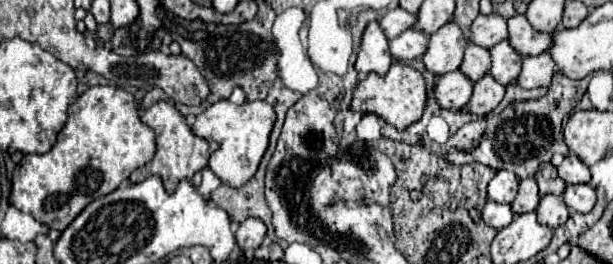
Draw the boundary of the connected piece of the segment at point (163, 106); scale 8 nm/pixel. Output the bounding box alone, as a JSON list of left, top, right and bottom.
[142,102,218,194]

